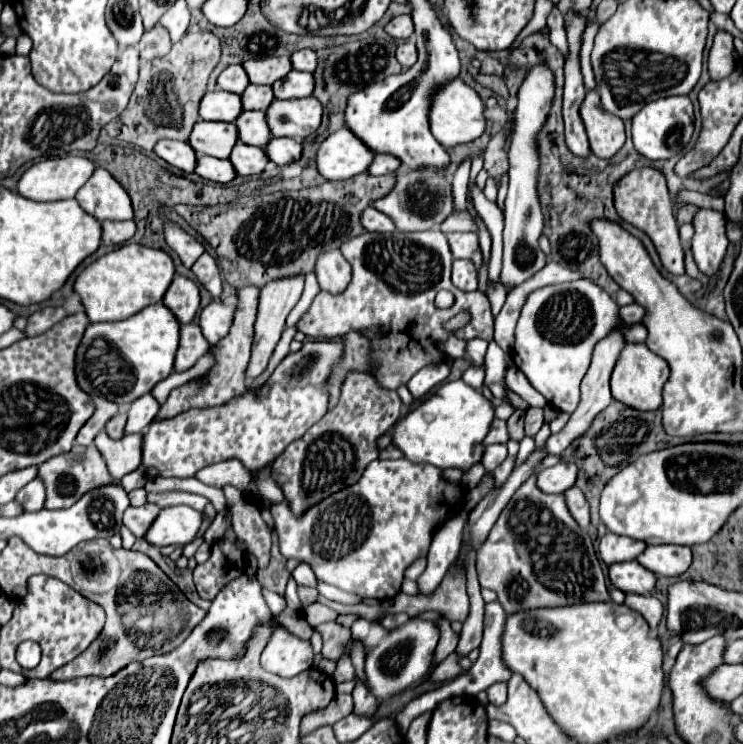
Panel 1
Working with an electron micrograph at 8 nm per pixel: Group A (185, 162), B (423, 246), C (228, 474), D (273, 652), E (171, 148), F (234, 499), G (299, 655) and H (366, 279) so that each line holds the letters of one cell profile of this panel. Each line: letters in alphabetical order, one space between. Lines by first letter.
A E
B H
C
D G
F

